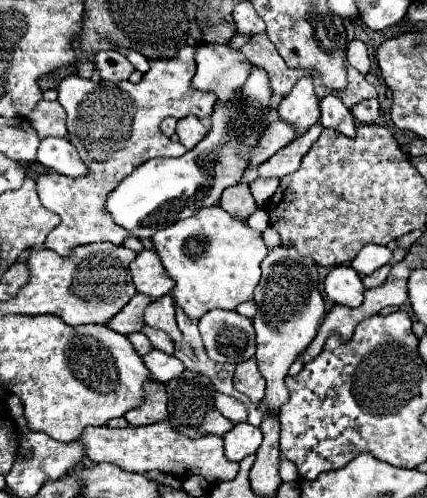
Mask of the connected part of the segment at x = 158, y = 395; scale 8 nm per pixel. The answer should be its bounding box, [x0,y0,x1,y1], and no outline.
[124,381,168,425]

